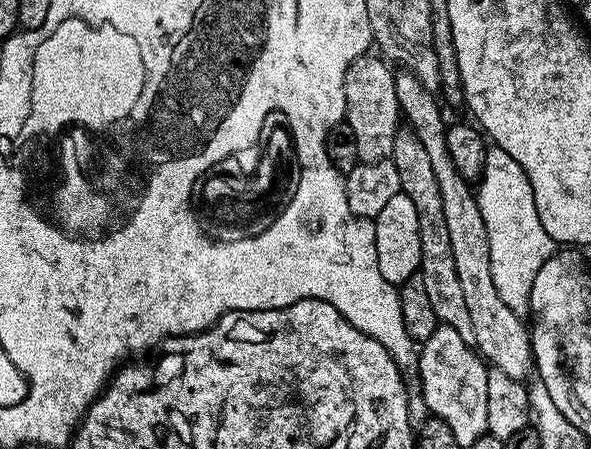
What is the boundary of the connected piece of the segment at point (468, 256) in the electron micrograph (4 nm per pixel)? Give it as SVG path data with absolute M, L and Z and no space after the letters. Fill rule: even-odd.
M407 72L396 74L396 91L400 113L418 136L418 140L422 140L422 148L426 148L430 165L434 168L434 176L438 179L438 188L442 192L442 209L446 215L446 228L450 231L450 249L454 251L454 268L458 268L458 280L462 284L466 308L470 311L470 328L474 328L475 349L489 367L524 382L527 374L531 375L534 370L530 330L521 315L510 312L510 307L502 300L502 296L498 296L498 288L494 288L486 224L478 208L475 189L461 176L458 168L454 168L454 160L450 160L450 148L446 148L448 126L444 122L443 112L440 111L441 103L433 91L427 90L413 74Z

